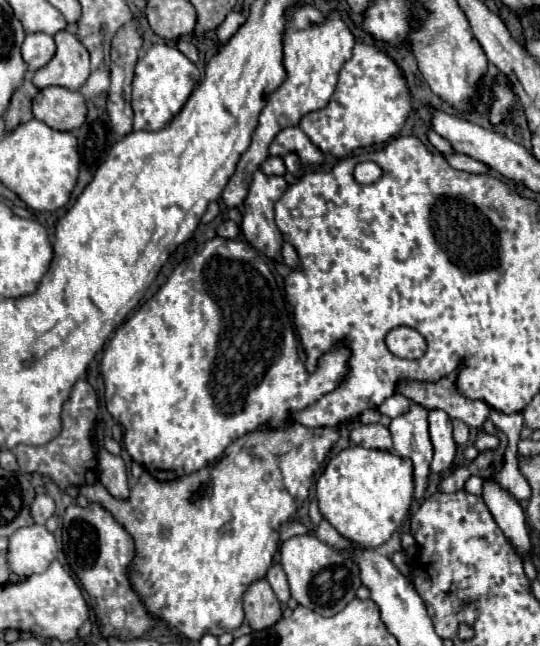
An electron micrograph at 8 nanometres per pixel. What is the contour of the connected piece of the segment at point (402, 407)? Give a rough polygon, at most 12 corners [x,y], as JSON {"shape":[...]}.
{"shape":[[394,393],[378,407],[390,419],[404,415],[412,401]]}

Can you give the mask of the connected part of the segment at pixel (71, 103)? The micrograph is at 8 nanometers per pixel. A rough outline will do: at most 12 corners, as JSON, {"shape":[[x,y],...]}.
{"shape":[[40,89],[34,117],[56,131],[72,131],[86,119],[82,93]]}

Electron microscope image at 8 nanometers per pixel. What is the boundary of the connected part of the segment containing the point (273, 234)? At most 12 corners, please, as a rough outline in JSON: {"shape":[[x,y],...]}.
{"shape":[[256,171],[244,201],[246,241],[282,261],[274,203],[284,177]]}

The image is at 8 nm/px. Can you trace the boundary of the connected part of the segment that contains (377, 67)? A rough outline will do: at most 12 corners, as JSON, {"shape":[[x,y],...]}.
{"shape":[[356,43],[330,103],[300,119],[332,157],[396,137],[412,95]]}

